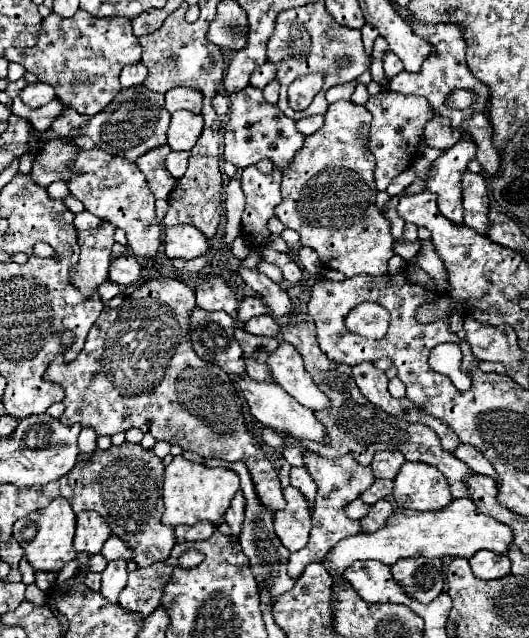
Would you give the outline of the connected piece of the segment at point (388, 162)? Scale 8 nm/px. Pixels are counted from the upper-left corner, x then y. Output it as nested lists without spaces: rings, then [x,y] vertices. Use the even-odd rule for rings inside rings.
[[[387,92],[387,94],[375,94],[373,98],[369,98],[365,108],[373,114],[369,146],[373,150],[373,156],[377,158],[375,184],[377,184],[377,190],[385,190],[395,176],[399,176],[415,162],[419,136],[427,120],[431,118],[431,106],[423,96],[405,96],[397,92]]]

